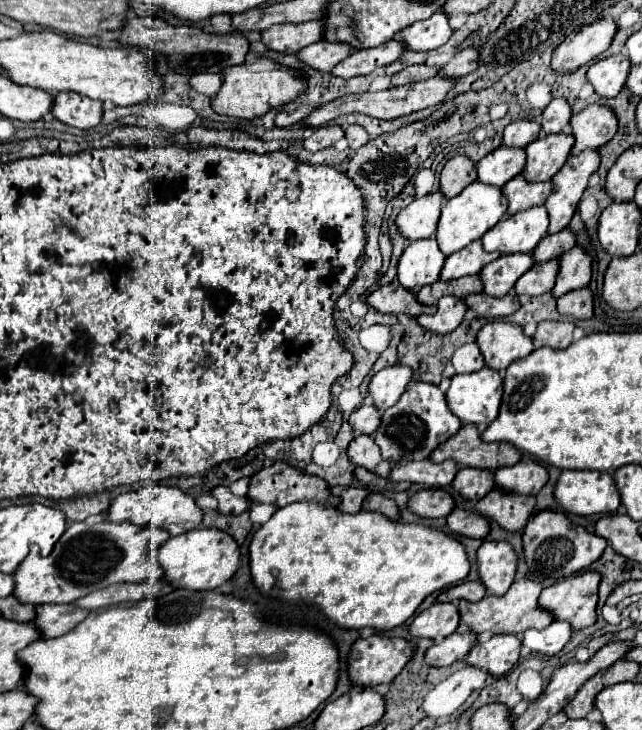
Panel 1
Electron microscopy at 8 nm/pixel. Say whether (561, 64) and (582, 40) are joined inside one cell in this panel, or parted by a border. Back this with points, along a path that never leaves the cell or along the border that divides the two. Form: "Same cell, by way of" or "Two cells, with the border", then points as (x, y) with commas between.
Same cell, by way of (568, 51)

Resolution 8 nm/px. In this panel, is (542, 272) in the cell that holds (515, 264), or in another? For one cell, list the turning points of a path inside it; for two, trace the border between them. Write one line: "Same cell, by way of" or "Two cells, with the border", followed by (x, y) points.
Two cells, with the border (512, 292), (513, 287), (517, 282), (517, 279), (519, 279), (521, 275), (527, 273), (527, 271), (529, 271), (529, 269), (533, 267), (534, 263)

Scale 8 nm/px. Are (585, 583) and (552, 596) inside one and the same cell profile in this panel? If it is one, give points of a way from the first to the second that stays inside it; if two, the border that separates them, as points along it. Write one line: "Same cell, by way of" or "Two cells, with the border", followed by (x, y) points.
Same cell, by way of (567, 585)

